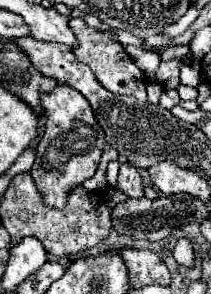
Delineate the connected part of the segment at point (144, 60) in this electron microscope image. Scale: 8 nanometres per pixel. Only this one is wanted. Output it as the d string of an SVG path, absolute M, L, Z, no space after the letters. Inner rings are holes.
M126 47L126 51L132 55L132 59L134 59L134 63L148 75L148 77L152 77L158 69L158 63L160 63L160 57L154 53L154 51L144 51L144 49L138 49L138 47Z

